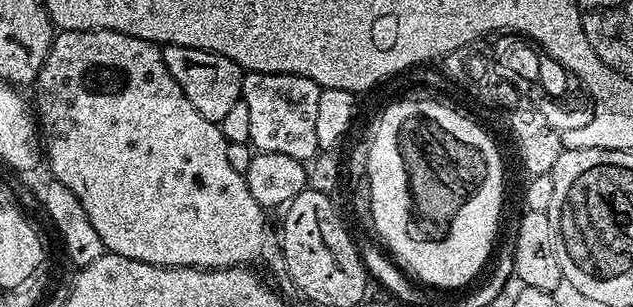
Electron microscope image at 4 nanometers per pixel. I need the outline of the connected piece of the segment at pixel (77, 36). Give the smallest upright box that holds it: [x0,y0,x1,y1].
[35,31,279,269]

